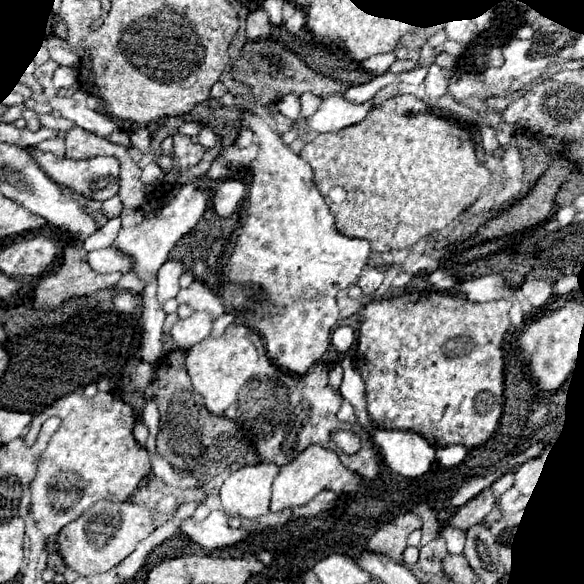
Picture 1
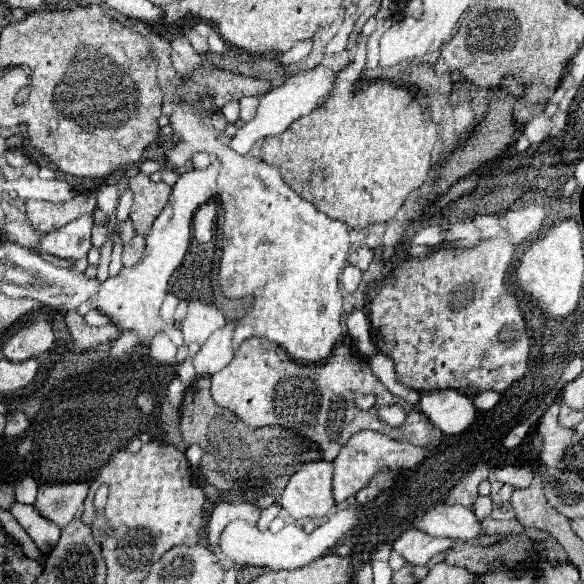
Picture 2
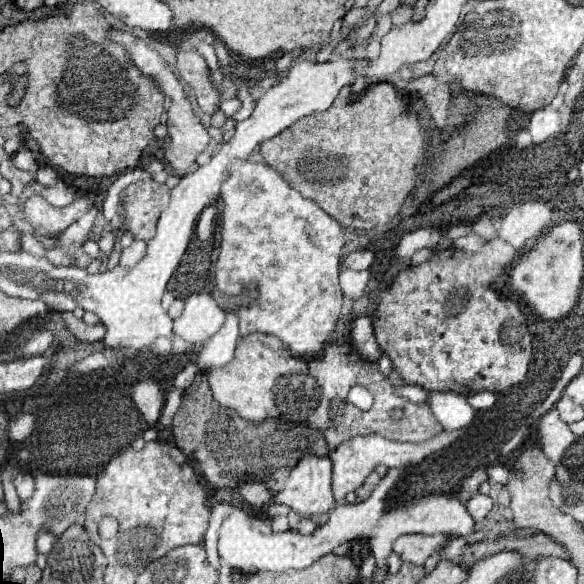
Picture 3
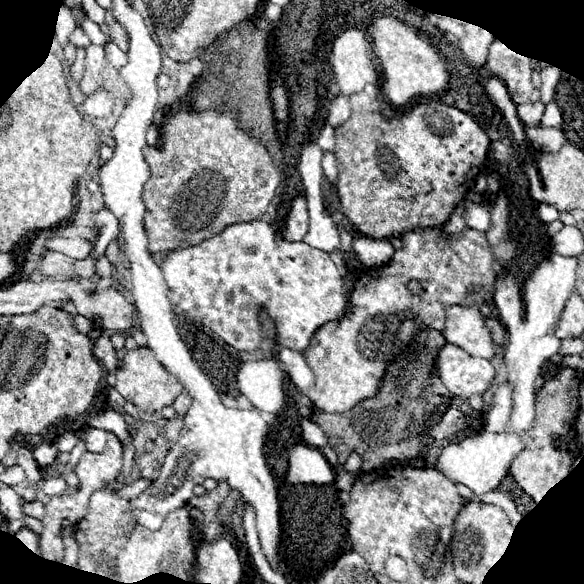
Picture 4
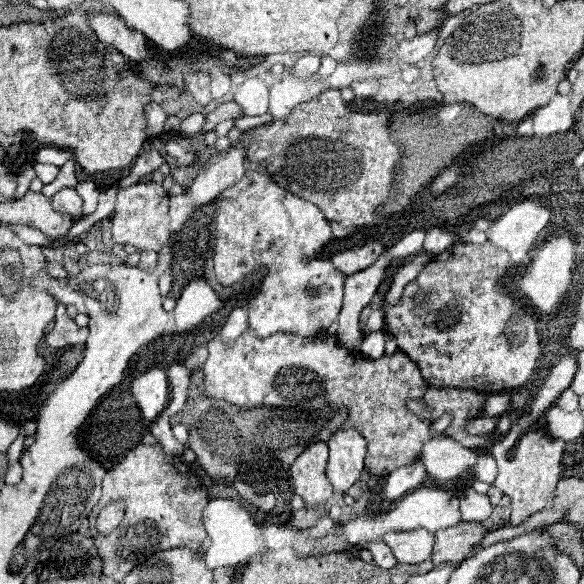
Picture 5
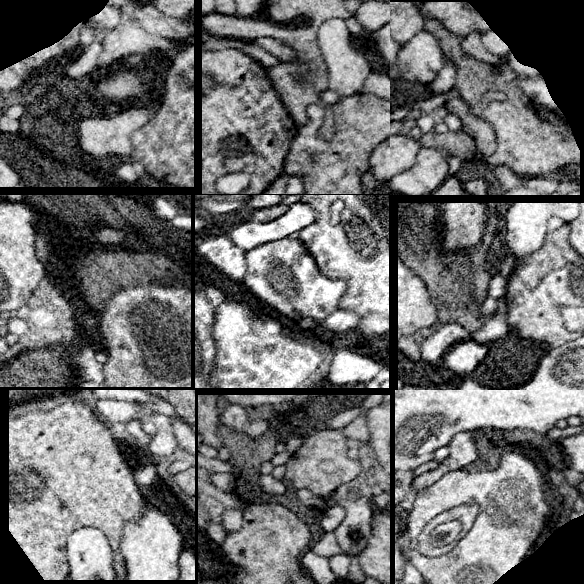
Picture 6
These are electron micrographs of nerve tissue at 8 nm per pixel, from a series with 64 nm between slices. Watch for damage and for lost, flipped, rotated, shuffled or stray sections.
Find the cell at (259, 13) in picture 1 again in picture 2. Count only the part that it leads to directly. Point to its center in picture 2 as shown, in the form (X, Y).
(185, 58)

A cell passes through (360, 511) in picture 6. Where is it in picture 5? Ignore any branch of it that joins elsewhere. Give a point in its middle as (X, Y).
(67, 201)

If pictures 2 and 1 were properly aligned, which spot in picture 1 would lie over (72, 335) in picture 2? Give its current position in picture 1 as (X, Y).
(69, 266)

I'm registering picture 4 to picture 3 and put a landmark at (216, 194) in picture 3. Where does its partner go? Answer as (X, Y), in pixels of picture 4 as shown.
(169, 307)

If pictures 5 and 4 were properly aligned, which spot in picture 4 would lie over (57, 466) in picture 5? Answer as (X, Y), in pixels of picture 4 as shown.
(322, 583)

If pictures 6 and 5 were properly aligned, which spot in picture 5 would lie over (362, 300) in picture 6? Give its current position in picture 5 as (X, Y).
(243, 344)

